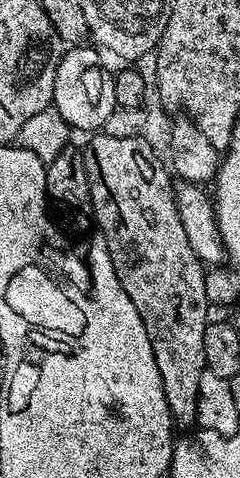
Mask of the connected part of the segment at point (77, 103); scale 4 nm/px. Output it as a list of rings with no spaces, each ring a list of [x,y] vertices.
[[[73,47],[65,51],[69,53],[60,54],[52,108],[57,109],[59,115],[63,115],[63,119],[74,130],[82,129],[85,135],[89,135],[94,131],[104,130],[107,119],[117,108],[117,104],[113,77],[101,66],[102,54],[96,48],[93,48],[94,50],[85,48]]]

